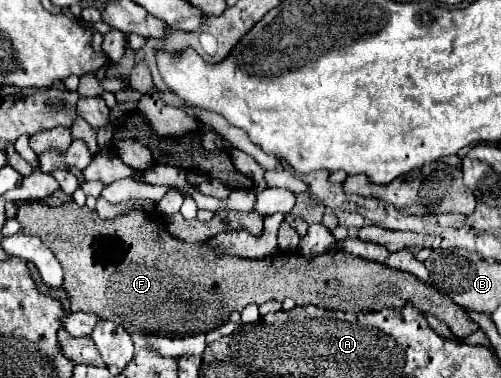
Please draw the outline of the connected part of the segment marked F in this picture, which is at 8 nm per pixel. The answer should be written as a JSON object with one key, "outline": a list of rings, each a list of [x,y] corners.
{"outline":[[[68,201],[66,205],[62,207],[48,207],[48,205],[40,205],[40,203],[32,203],[32,205],[20,205],[18,207],[18,215],[16,215],[16,221],[20,223],[20,231],[24,235],[38,235],[46,247],[54,253],[54,257],[58,259],[58,263],[62,265],[64,269],[64,277],[66,277],[66,295],[70,299],[70,311],[94,311],[94,315],[102,315],[102,319],[110,319],[118,325],[122,325],[130,335],[132,333],[140,333],[140,335],[170,335],[170,337],[186,337],[186,335],[196,335],[196,333],[210,333],[212,329],[218,329],[220,325],[224,325],[228,321],[228,315],[232,311],[242,311],[246,305],[250,303],[256,303],[256,305],[262,305],[266,301],[284,301],[286,297],[294,299],[296,305],[318,305],[318,307],[324,307],[324,309],[338,309],[338,311],[352,311],[352,313],[362,313],[362,311],[380,311],[380,309],[402,309],[406,307],[406,303],[412,303],[420,313],[430,313],[434,315],[436,319],[440,319],[442,323],[448,325],[448,329],[456,335],[456,337],[468,337],[472,335],[476,329],[480,329],[468,315],[462,307],[458,307],[452,299],[448,299],[446,295],[438,293],[432,285],[428,285],[426,281],[410,275],[410,273],[404,273],[404,271],[396,271],[396,269],[390,269],[382,263],[372,263],[372,261],[366,261],[366,259],[360,259],[360,257],[354,257],[354,255],[348,255],[344,253],[342,249],[332,249],[312,261],[304,261],[302,257],[298,257],[294,251],[290,255],[278,255],[274,253],[272,257],[266,257],[266,259],[242,259],[242,257],[216,257],[206,243],[196,243],[196,245],[190,245],[190,243],[184,243],[176,237],[172,237],[168,231],[166,231],[166,225],[162,219],[152,219],[148,213],[144,211],[130,211],[128,215],[122,215],[122,217],[116,217],[114,221],[102,221],[98,219],[96,211],[88,211],[86,207],[78,207],[74,201]]]}

